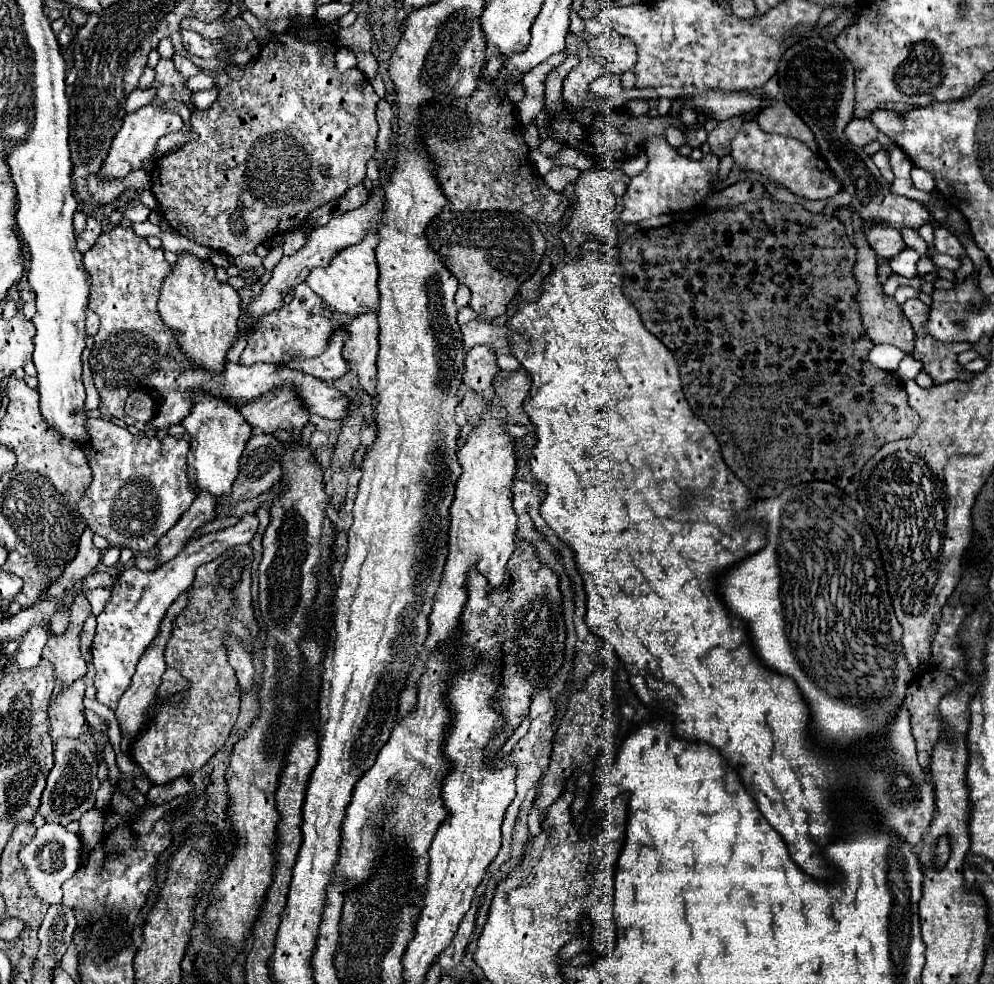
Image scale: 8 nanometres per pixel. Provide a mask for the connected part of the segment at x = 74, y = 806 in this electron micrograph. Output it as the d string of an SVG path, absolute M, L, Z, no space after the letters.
M60 738L54 746L54 768L50 770L48 784L42 792L42 804L38 808L46 822L58 822L66 826L72 820L80 820L80 816L88 812L96 802L96 790L100 786L96 772L98 760L92 746L80 738Z

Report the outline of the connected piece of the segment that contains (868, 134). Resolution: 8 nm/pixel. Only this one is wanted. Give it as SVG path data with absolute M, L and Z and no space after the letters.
M852 120L848 126L846 126L846 130L844 130L844 134L846 134L846 138L852 142L852 144L856 144L856 146L866 146L866 144L870 144L872 140L876 140L878 138L878 128L870 122L870 120Z

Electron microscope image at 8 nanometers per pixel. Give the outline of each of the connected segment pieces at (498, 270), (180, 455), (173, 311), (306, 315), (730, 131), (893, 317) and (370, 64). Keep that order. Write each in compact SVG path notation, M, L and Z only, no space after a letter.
M444 208L428 226L426 236L432 248L442 256L446 268L458 278L458 282L466 284L472 292L470 308L478 312L482 322L492 322L496 316L502 316L510 304L510 300L518 294L522 282L526 282L538 268L542 254L546 250L546 238L538 230L536 222L532 222L522 212L502 212L502 210L484 210L484 212L454 212Z
M88 418L90 436L88 464L92 468L92 484L78 504L80 514L94 534L110 540L110 546L146 552L180 520L190 508L196 492L188 480L186 454L190 436L146 438L134 436L128 428L104 418Z
M190 252L178 254L176 264L160 288L158 310L162 320L170 328L178 330L180 348L190 360L196 362L196 366L222 372L226 352L238 336L240 296L230 284L220 284L216 280L216 270L208 260L200 260Z
M298 284L294 288L294 296L288 304L284 304L280 310L270 312L260 318L258 328L246 338L246 348L240 356L240 364L256 364L256 362L288 362L288 360L306 360L320 356L332 338L334 332L338 332L342 326L334 320L332 314L324 314L324 304L320 296L306 284Z
M728 118L724 122L720 122L710 134L708 134L708 144L712 148L712 152L722 158L726 154L730 154L730 142L734 138L734 134L740 130L740 126L746 122L748 118Z
M858 232L854 234L854 242L856 242L856 250L858 250L858 260L856 260L856 268L854 268L854 276L860 284L860 310L862 310L862 324L870 336L870 340L874 344L892 344L900 350L912 350L914 348L914 332L912 332L912 326L910 322L902 316L898 304L894 302L894 298L886 298L882 294L882 286L878 284L876 280L876 270L878 270L878 264L876 264L876 256L872 252L872 248L868 246L866 238L864 238L864 232Z
M352 48L352 52L356 54L356 60L358 60L356 68L358 68L368 80L372 80L372 78L378 74L378 60L376 60L376 56L374 56L372 52L362 52L360 48Z

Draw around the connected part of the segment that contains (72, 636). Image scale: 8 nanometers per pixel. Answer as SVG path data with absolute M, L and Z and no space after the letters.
M80 600L80 616L72 616L68 630L62 636L54 638L50 632L48 644L44 646L42 656L52 662L54 674L56 678L62 678L64 686L72 684L72 680L76 678L82 678L88 670L80 652L80 632L90 614L90 602Z

